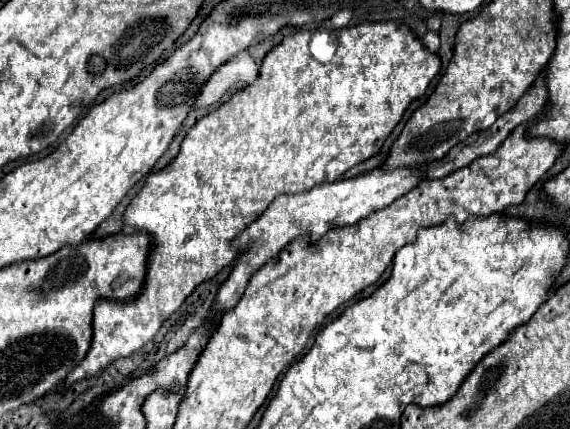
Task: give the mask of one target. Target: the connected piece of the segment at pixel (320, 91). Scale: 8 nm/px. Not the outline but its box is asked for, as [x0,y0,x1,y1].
[59,21,439,393]

